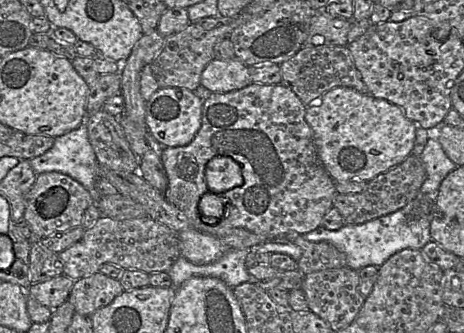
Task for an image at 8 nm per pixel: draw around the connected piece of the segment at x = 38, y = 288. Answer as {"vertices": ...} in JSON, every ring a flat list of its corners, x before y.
{"vertices":[[60,275,44,282,32,283,27,289,27,294,42,305,54,310,68,300,73,284,72,279]]}

